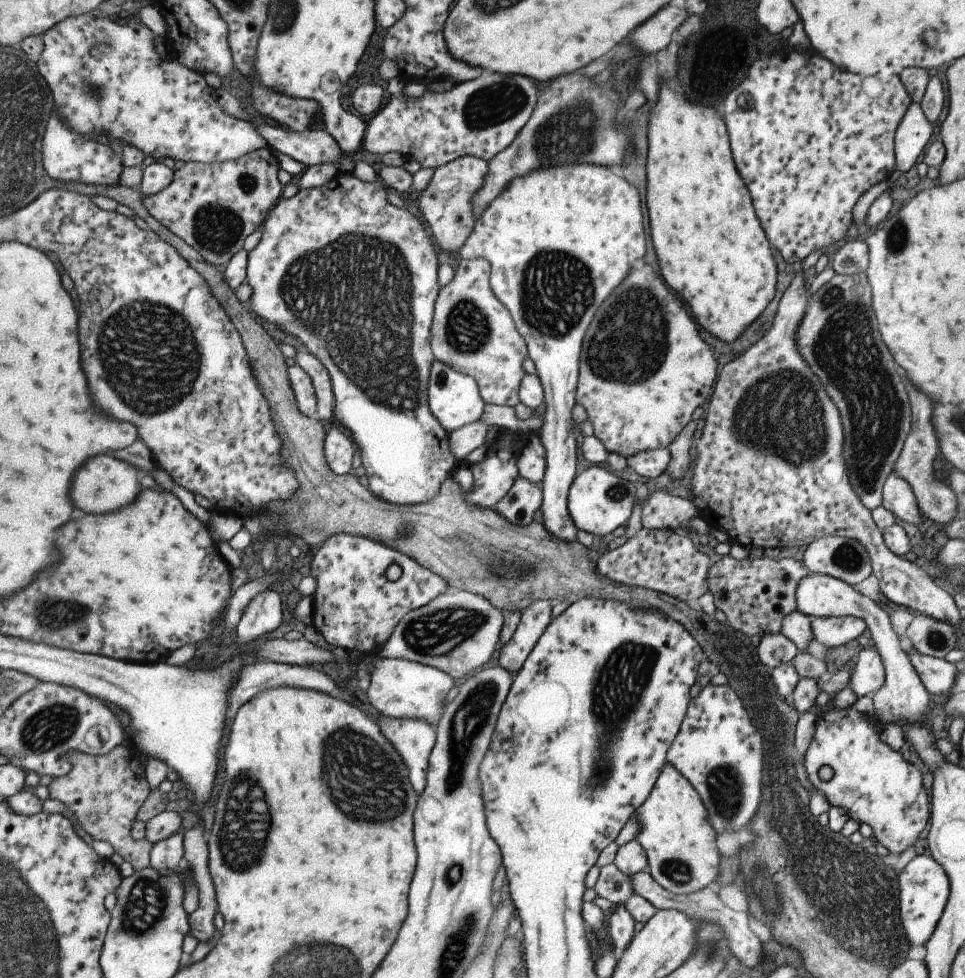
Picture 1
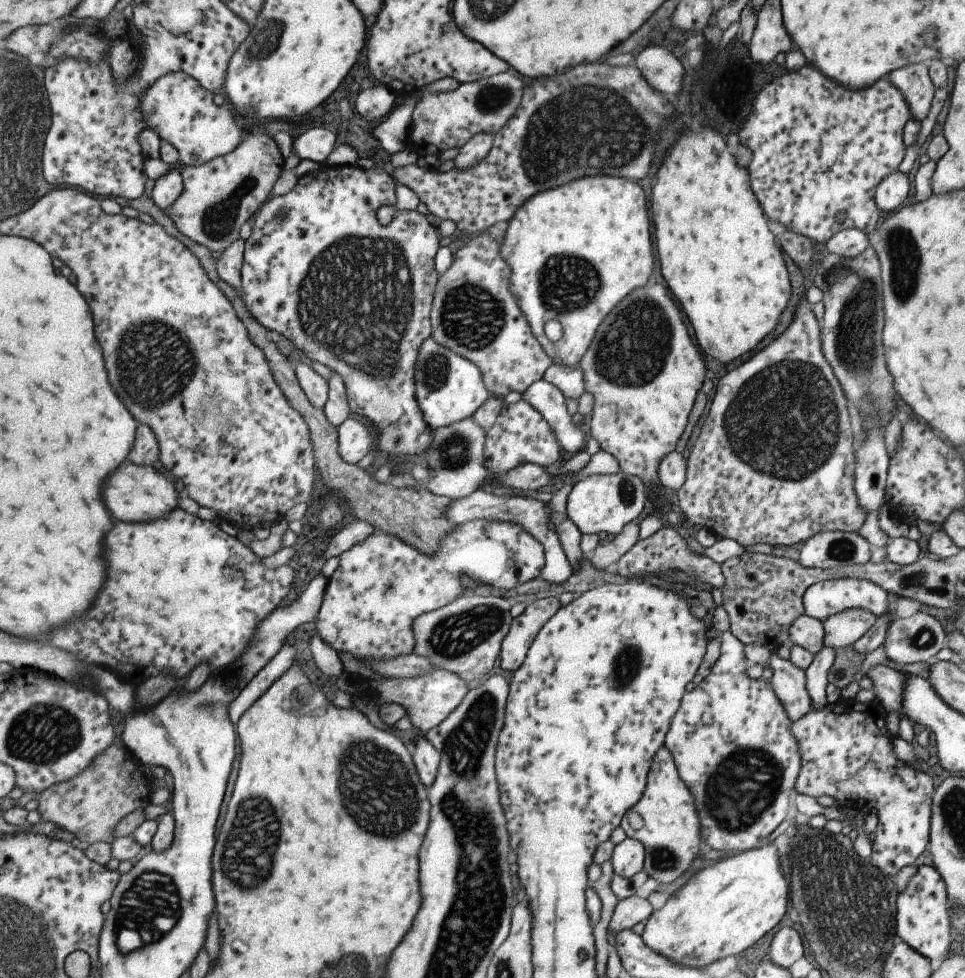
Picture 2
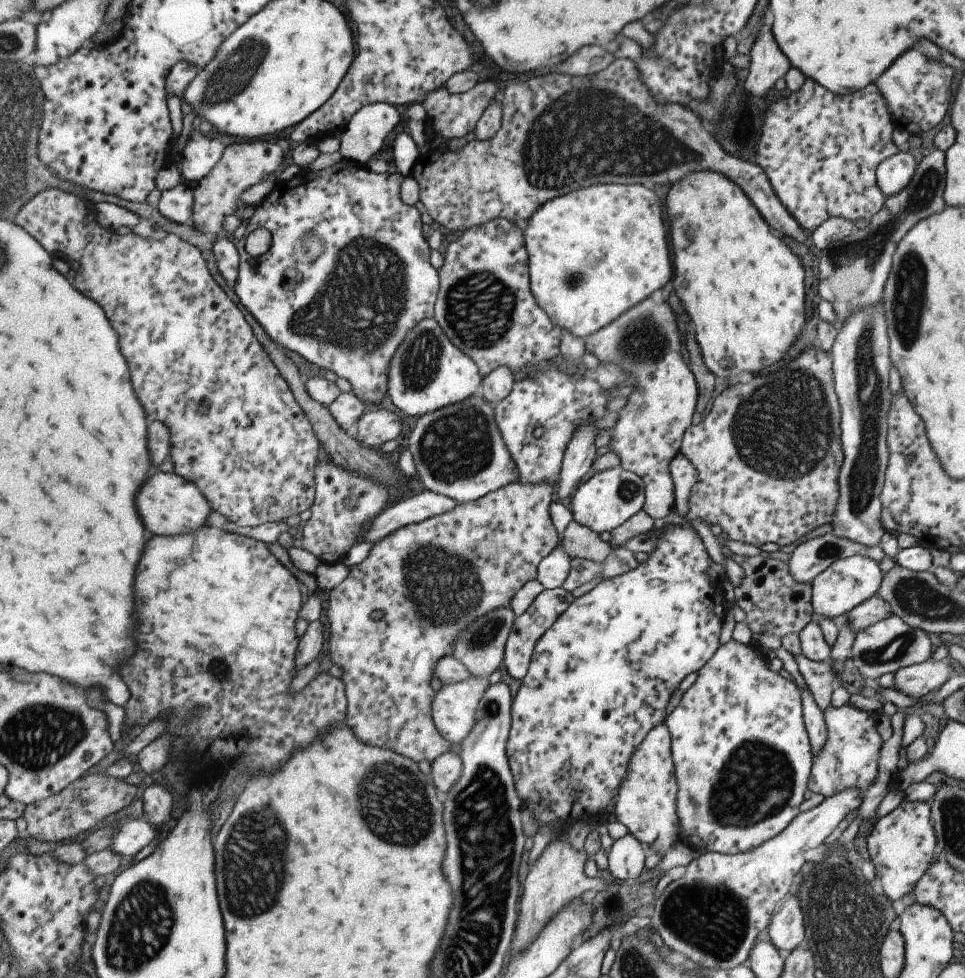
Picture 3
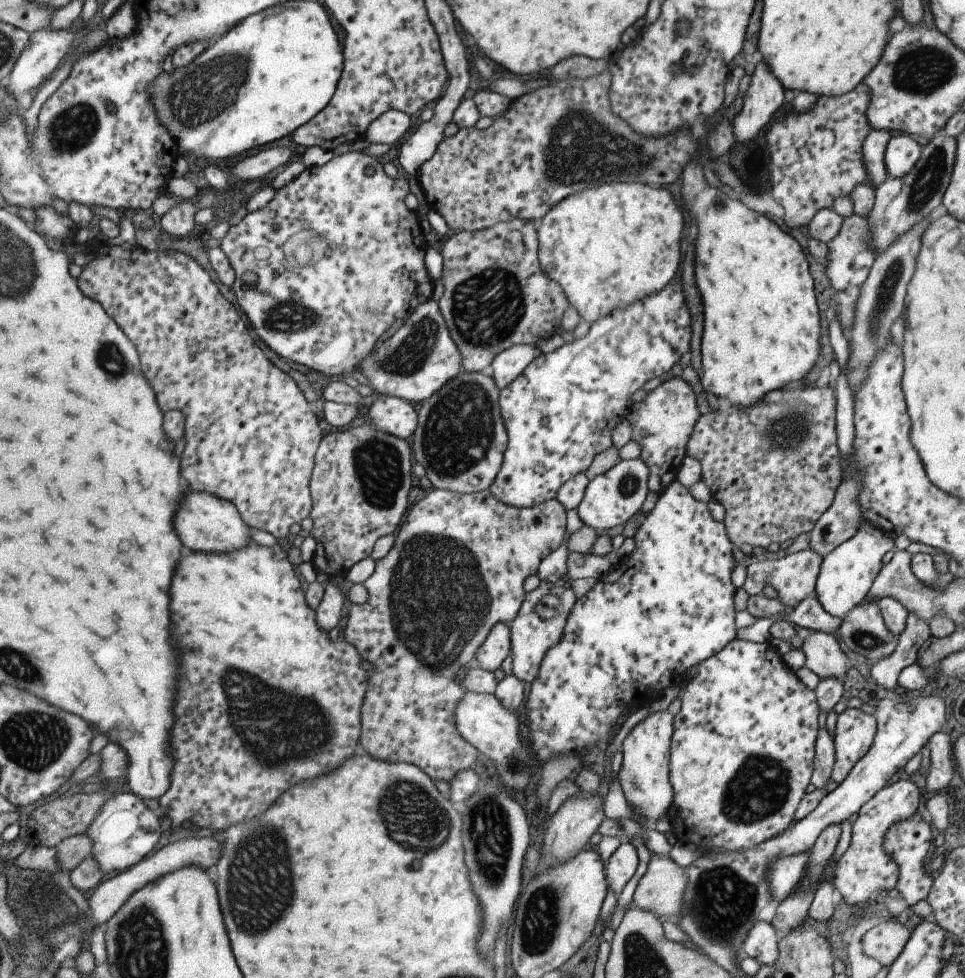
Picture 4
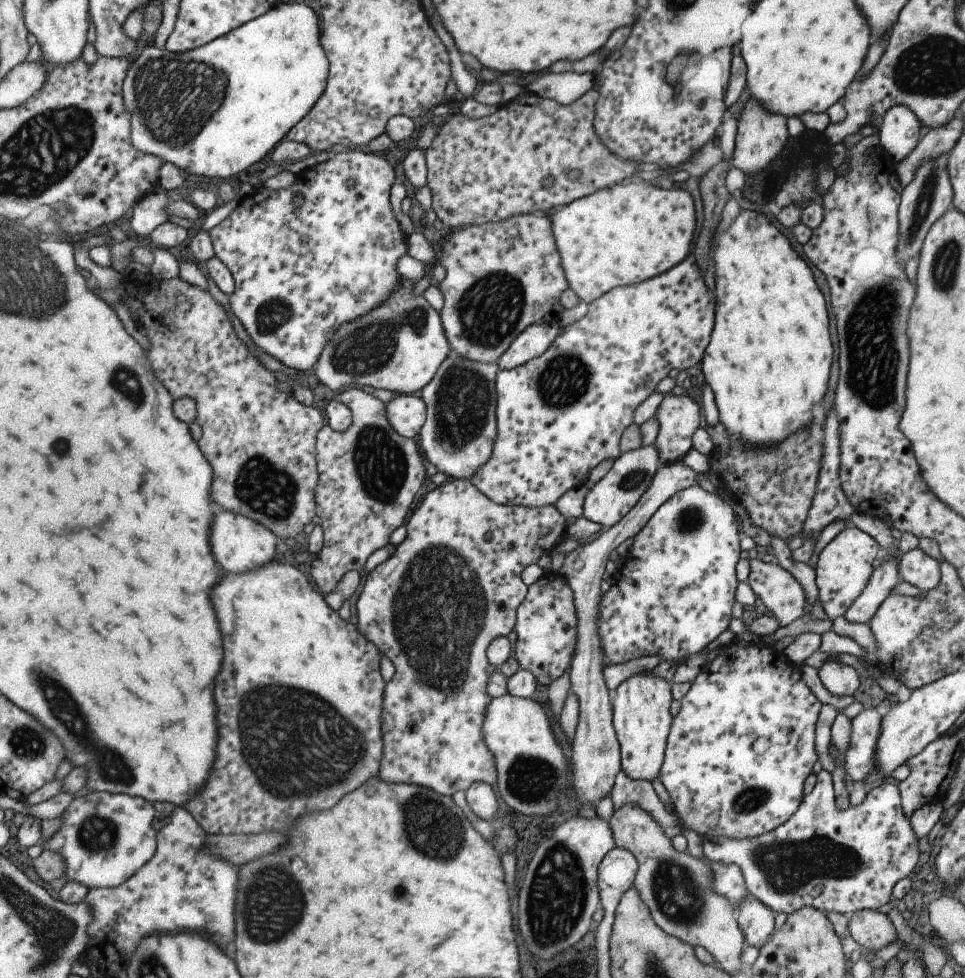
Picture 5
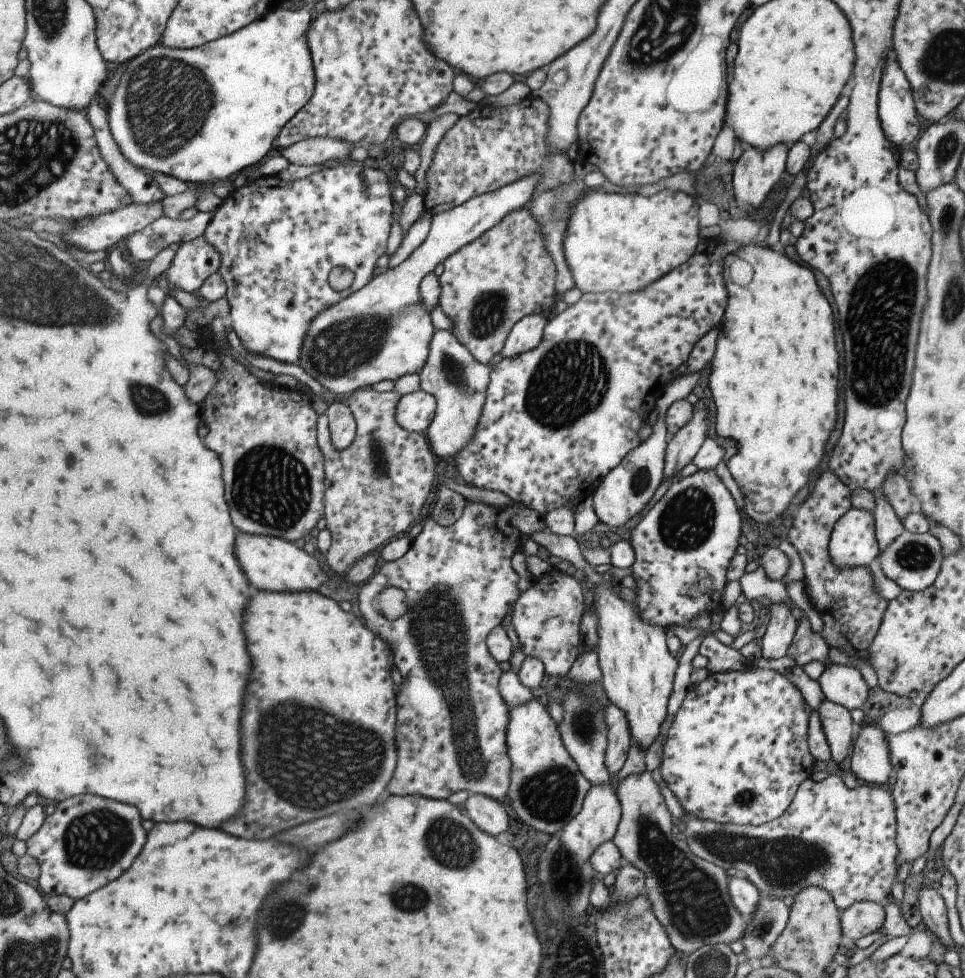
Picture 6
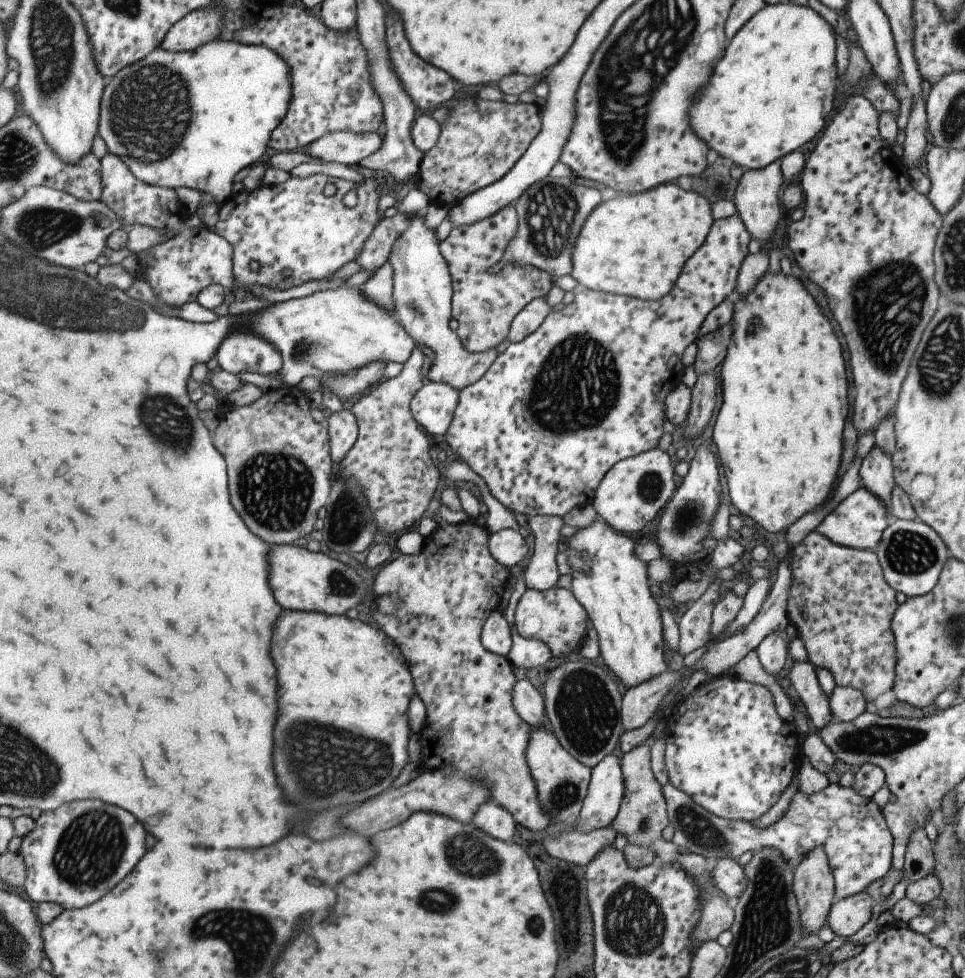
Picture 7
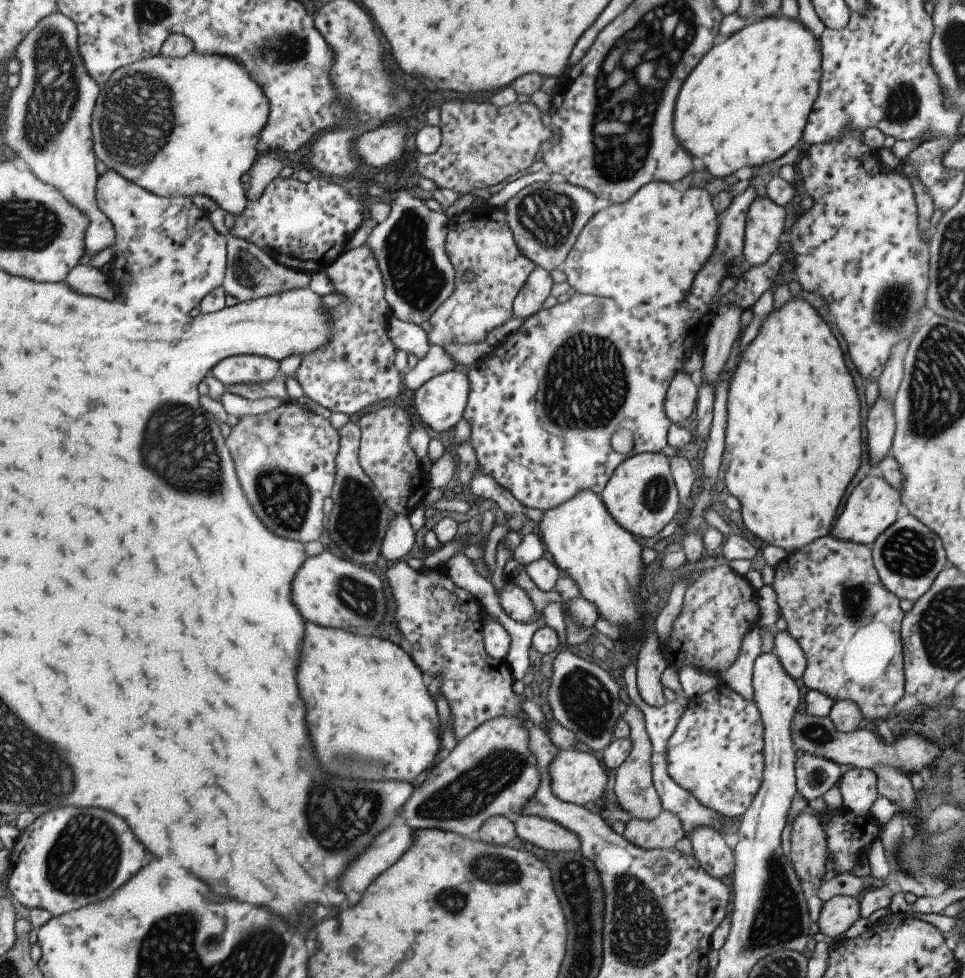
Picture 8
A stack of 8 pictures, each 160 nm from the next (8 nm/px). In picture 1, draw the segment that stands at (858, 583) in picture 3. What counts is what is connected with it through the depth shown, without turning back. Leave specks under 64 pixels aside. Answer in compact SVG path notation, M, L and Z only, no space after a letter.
M807 573L798 583L794 592L796 610L812 618L823 617L857 617L863 620L875 645L873 648L880 656L884 666L883 684L870 697L877 714L878 724L884 725L893 721L916 723L921 721L923 712L929 704L928 692L915 674L909 662L901 638L895 636L891 624L882 608L859 592L855 592L845 581L823 573Z

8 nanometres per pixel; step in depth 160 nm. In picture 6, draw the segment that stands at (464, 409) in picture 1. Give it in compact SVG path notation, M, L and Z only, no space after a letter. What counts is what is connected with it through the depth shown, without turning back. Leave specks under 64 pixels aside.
M534 173L492 193L472 198L453 210L432 215L429 236L405 262L380 270L365 288L315 317L299 366L335 394L354 393L381 380L397 382L407 374L420 376L430 359L431 343L437 332L431 322L431 310L422 299L420 288L424 278L452 254L481 238L505 214L526 206L540 178Z

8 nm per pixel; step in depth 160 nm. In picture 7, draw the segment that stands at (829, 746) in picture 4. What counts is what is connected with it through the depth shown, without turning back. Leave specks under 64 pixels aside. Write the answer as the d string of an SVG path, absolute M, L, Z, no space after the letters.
M838 781L827 783L822 790L807 795L803 795L797 789L788 803L785 813L764 828L752 826L747 821L734 821L716 817L703 807L695 804L684 792L677 790L671 784L662 787L662 795L666 802L668 824L671 824L674 830L671 842L678 847L685 848L689 853L703 856L709 863L712 859L716 861L723 857L731 857L733 860L741 861L753 851L757 852L763 847L769 847L775 849L785 862L799 864L811 849L821 847L834 880L835 900L872 890L872 887L874 888L880 884L880 881L890 869L892 836L885 824L881 809L877 807L871 797L858 795L850 786L843 787L839 785Z

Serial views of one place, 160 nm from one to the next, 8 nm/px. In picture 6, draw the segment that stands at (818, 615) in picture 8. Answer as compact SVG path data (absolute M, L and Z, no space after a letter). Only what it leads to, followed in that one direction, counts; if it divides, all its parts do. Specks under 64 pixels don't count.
M820 472L813 490L808 497L795 508L795 516L785 526L784 537L793 545L793 548L799 552L801 558L804 577L801 582L804 585L805 593L809 595L809 603L817 612L824 623L823 630L819 633L826 642L827 646L841 648L851 656L859 660L868 662L866 652L871 640L877 632L880 620L882 619L883 609L887 602L873 592L871 586L871 577L868 567L859 567L854 569L836 569L829 558L828 540L835 521L849 509L852 508L849 501L850 489L846 487L832 472Z

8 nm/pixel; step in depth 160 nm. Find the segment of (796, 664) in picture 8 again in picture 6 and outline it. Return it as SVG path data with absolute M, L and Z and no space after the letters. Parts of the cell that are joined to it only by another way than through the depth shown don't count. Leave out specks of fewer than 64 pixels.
M827 700L817 710L830 750L830 758L835 764L839 764L847 758L851 736L853 736L851 712L844 706Z

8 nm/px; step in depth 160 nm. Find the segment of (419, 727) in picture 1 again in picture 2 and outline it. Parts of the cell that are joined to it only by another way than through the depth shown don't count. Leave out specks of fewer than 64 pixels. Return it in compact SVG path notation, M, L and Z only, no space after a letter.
M422 732L414 738L414 748L411 747L411 752L414 754L419 776L422 777L426 788L430 790L435 786L435 780L441 768L441 752Z

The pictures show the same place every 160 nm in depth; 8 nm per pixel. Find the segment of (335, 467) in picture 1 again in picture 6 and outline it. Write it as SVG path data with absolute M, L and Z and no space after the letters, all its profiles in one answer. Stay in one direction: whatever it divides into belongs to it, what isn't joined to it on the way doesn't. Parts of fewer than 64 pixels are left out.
M422 388L403 395L398 402L398 423L409 432L425 432L437 412L437 398Z

